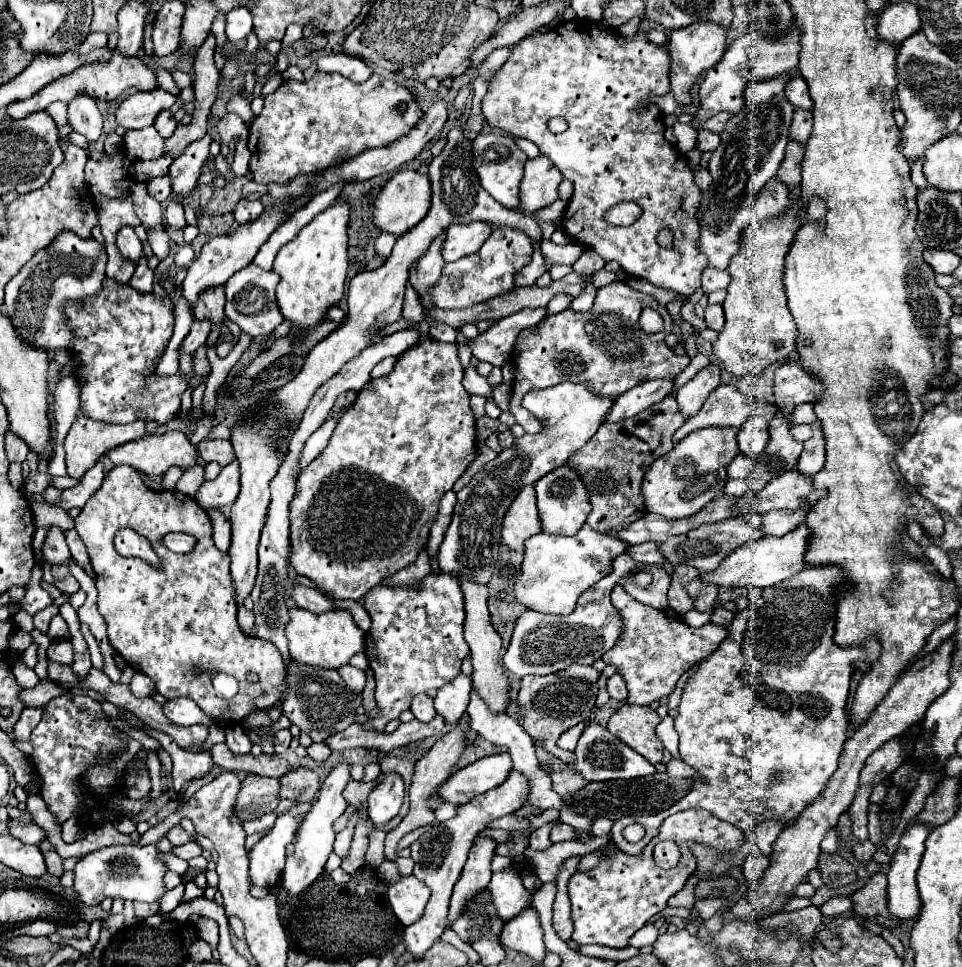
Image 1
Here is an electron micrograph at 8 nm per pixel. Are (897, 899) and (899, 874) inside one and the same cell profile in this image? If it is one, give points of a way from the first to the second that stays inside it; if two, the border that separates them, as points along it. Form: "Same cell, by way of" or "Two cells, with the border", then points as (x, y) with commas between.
Same cell, by way of (899, 887)

